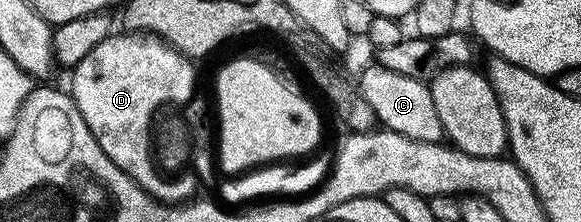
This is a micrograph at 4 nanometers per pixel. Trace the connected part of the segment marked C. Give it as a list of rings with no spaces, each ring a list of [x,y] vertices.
[[[374,66],[364,74],[361,91],[365,102],[373,106],[376,121],[386,131],[396,132],[422,144],[444,143],[443,123],[437,114],[437,106],[433,102],[430,87],[424,81],[403,77],[399,73],[394,73],[393,70]]]

